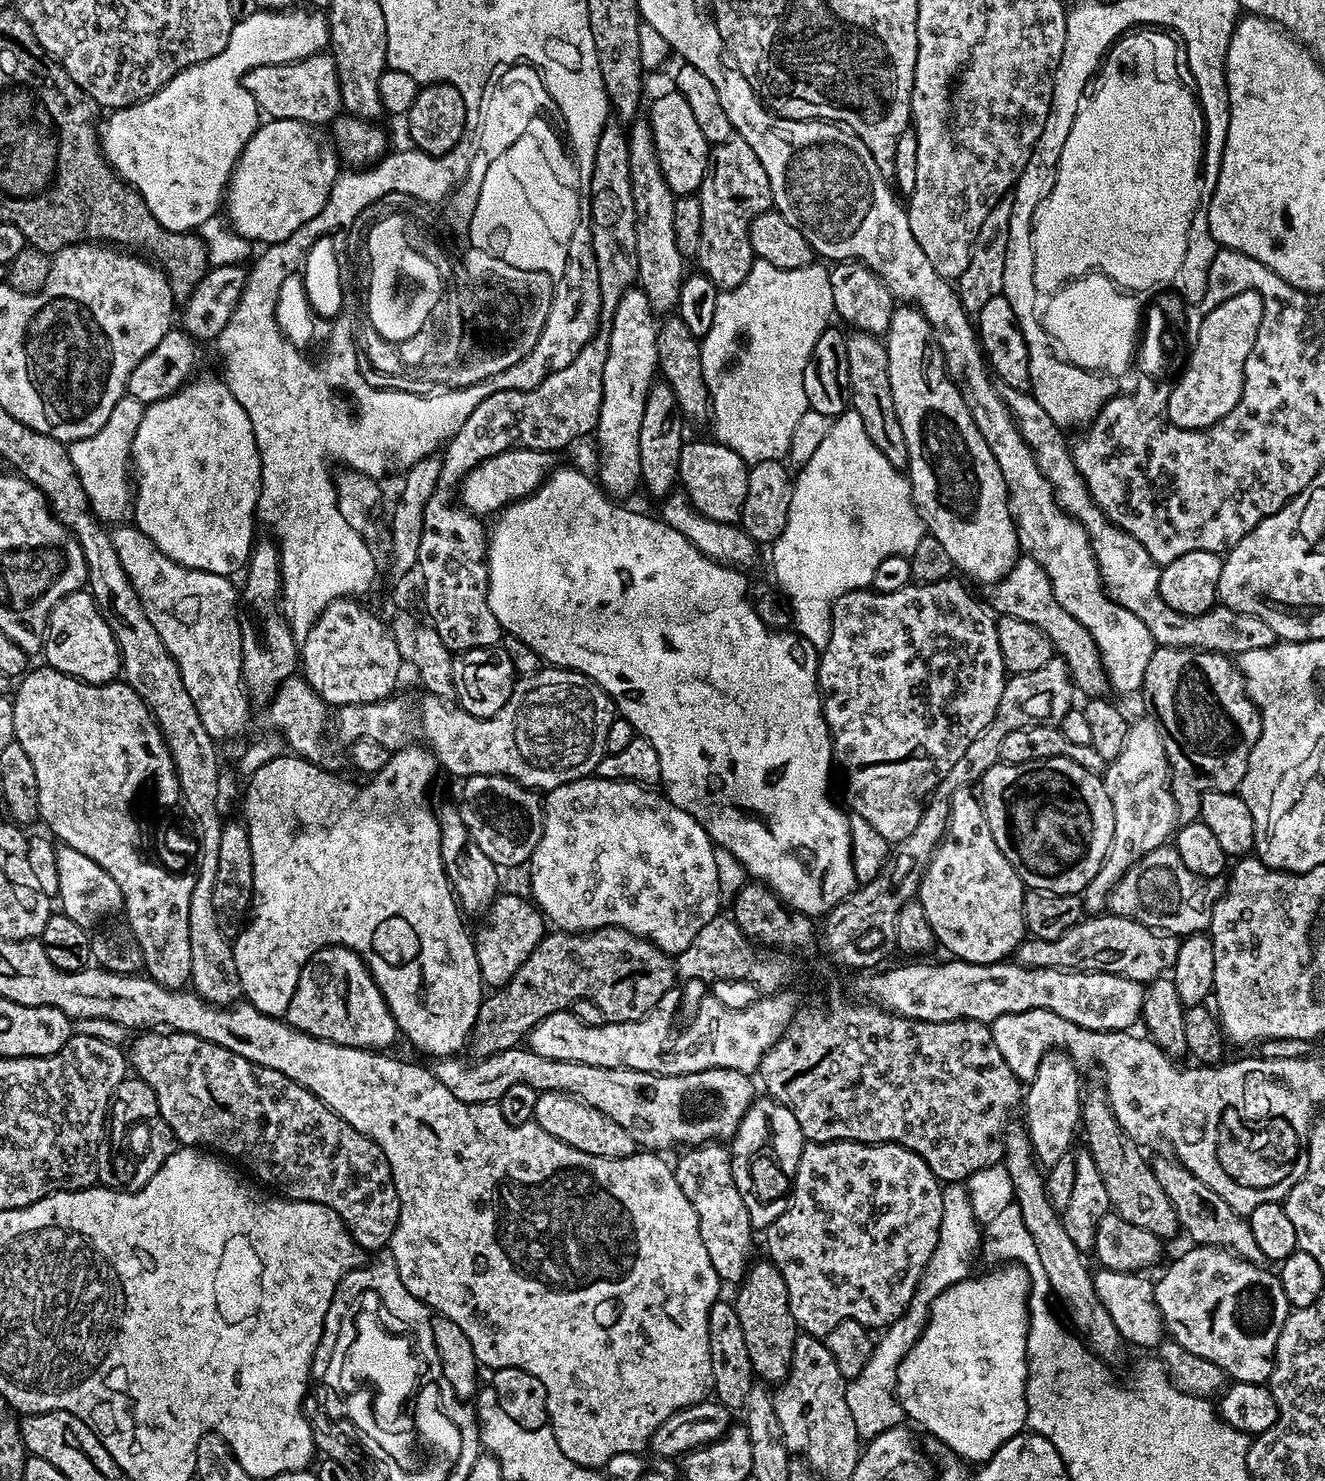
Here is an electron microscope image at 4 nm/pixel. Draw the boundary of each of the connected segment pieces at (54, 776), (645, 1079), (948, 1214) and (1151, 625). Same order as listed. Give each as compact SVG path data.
M47 666L34 668L17 683L21 684L17 686L16 696L13 695L11 701L14 706L15 743L20 744L22 750L26 750L26 754L34 766L34 774L38 777L36 807L39 819L42 824L44 820L45 826L49 828L47 831L63 847L78 850L78 854L86 854L86 858L98 862L98 866L102 866L102 870L106 870L106 874L110 874L110 878L114 878L114 882L118 882L118 890L122 890L122 898L124 899L122 912L123 915L128 915L125 916L126 923L132 927L134 938L138 938L138 946L142 946L143 971L148 979L158 982L163 988L183 989L192 979L190 974L190 894L194 894L196 874L191 867L183 868L180 865L188 860L187 854L180 852L180 847L184 844L183 834L172 832L168 837L164 837L164 824L160 821L164 812L160 808L173 807L175 809L177 807L180 799L180 787L172 755L162 738L160 728L156 725L156 719L153 718L152 711L144 705L142 698L138 698L138 694L134 694L134 690L129 684L123 682L88 684L85 680L76 680L72 676L58 671L57 668Z
M527 1046L507 1048L495 1052L481 1060L472 1058L440 1058L435 1061L436 1077L458 1098L467 1104L495 1104L515 1084L534 1086L537 1093L565 1092L567 1096L578 1098L586 1102L586 1106L594 1106L594 1110L602 1110L606 1118L614 1118L630 1138L644 1150L664 1150L671 1144L680 1146L695 1146L697 1144L711 1144L713 1142L728 1142L735 1136L744 1115L750 1110L752 1101L757 1095L752 1085L753 1077L747 1072L715 1068L714 1070L698 1070L694 1074L681 1076L659 1076L642 1070L629 1068L607 1068L606 1066L586 1066L582 1062L566 1062L554 1058L542 1058L542 1054L534 1054Z
M952 1182L943 1189L943 1193L938 1246L934 1246L934 1254L930 1256L930 1262L914 1290L910 1306L906 1306L904 1313L879 1333L878 1339L873 1343L870 1360L866 1362L866 1366L862 1366L860 1374L847 1381L846 1406L850 1406L854 1426L864 1442L902 1424L905 1419L904 1411L896 1401L896 1379L902 1358L906 1358L914 1342L918 1342L938 1294L942 1294L958 1282L969 1279L973 1275L972 1263L975 1262L976 1256L978 1260L982 1252L982 1228L971 1208L967 1187L963 1183Z
M1001 383L996 384L996 390L1002 402L1006 402L1026 446L1030 446L1034 462L1038 462L1038 470L1042 470L1042 478L1050 482L1058 506L1084 527L1105 592L1115 604L1122 606L1122 610L1130 610L1130 614L1143 622L1157 646L1239 654L1270 648L1277 643L1274 630L1270 630L1262 618L1254 618L1254 614L1242 614L1223 606L1214 606L1201 616L1187 616L1174 610L1174 606L1166 606L1160 593L1161 565L1152 563L1142 542L1110 522L1110 518L1106 518L1104 511L1096 505L1078 466L1074 466L1069 441L1066 442L1064 438L1065 429L1054 422L1054 418L1050 418L1031 391Z

